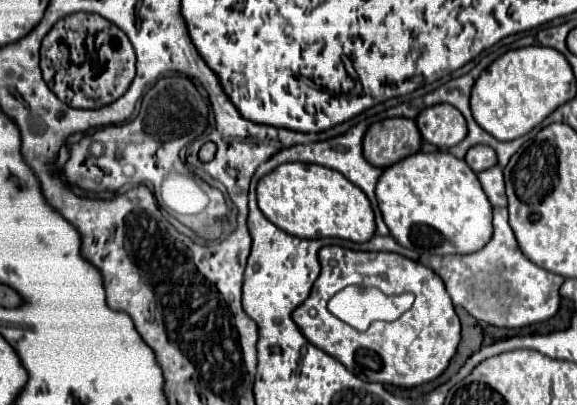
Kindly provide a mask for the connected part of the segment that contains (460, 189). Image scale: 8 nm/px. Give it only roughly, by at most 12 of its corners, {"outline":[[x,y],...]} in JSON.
{"outline":[[451,152],[383,170],[377,202],[419,254],[493,236],[477,174]]}

